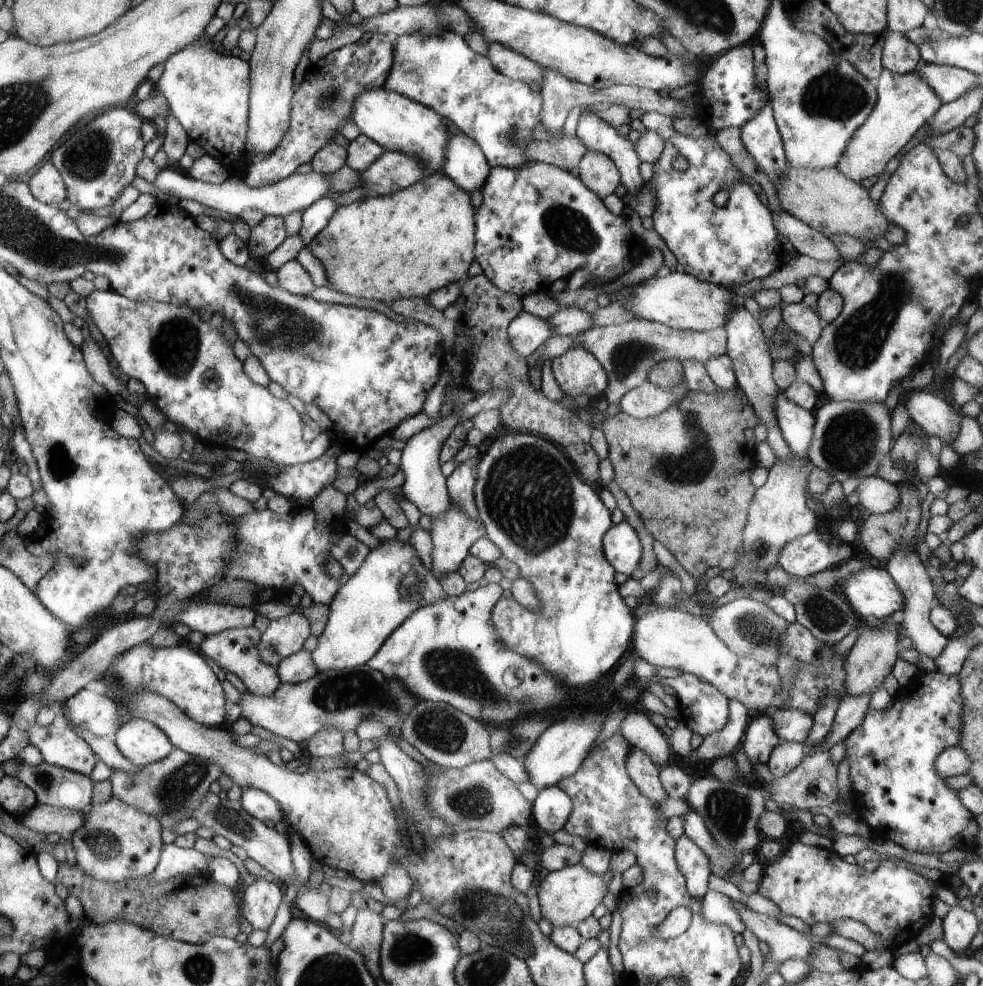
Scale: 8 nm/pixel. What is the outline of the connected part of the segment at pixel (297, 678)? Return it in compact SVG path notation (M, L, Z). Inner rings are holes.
M305 648L281 660L275 669L281 682L290 684L304 682L319 671L314 664L311 653Z

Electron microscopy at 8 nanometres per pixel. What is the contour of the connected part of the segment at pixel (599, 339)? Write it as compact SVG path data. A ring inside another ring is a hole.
M636 318L623 325L592 327L581 335L574 337L553 334L536 351L542 354L541 361L543 365L546 359L550 359L552 362L557 356L563 355L577 346L586 347L605 367L609 378L605 395L607 401L617 407L620 398L629 390L639 387L647 379L650 369L660 361L670 359L695 360L706 365L713 357L727 354L728 334L724 327L712 329L711 331L689 331Z

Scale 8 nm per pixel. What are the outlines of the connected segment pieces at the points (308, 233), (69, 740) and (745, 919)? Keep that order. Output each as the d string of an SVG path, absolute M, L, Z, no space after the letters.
M322 197L303 211L299 235L307 246L327 225L337 208L332 199Z
M35 722L28 734L29 744L40 750L48 764L89 776L98 761L90 745L70 727L43 727Z
M732 902L745 927L756 934L758 940L768 944L769 952L765 960L781 963L788 959L802 959L809 964L808 957L815 941L807 940L800 931L774 917L758 913L742 902Z

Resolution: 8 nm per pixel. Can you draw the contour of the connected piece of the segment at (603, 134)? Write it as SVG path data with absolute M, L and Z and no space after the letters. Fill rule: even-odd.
M585 108L578 121L576 136L588 151L596 151L613 159L617 169L621 170L622 182L631 195L644 188L644 182L638 174L641 157L636 146L632 146L628 137L620 136L611 123Z

